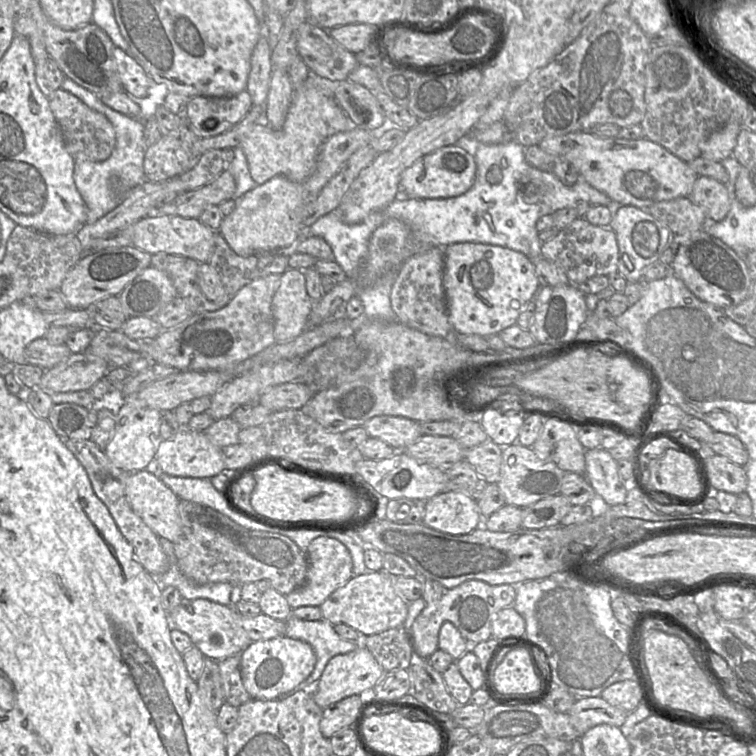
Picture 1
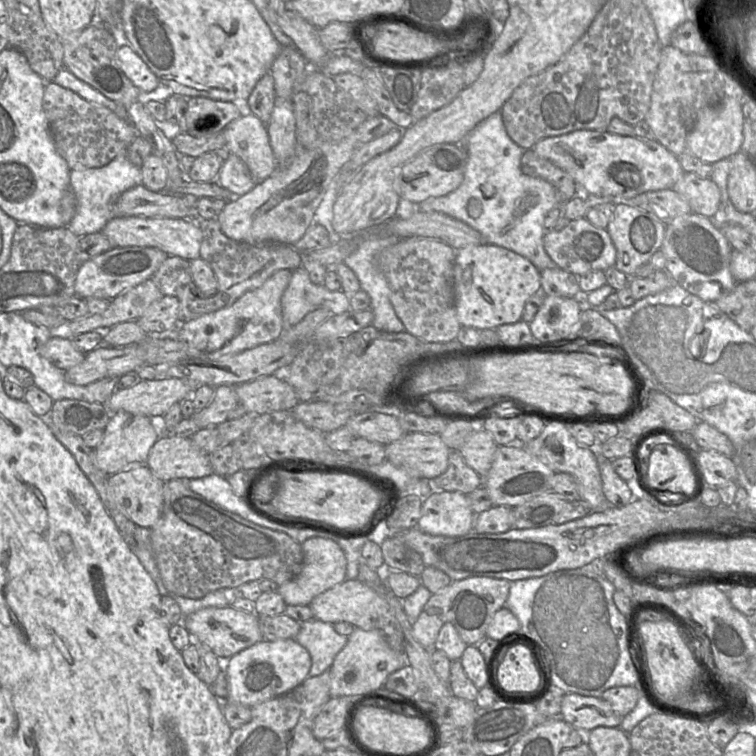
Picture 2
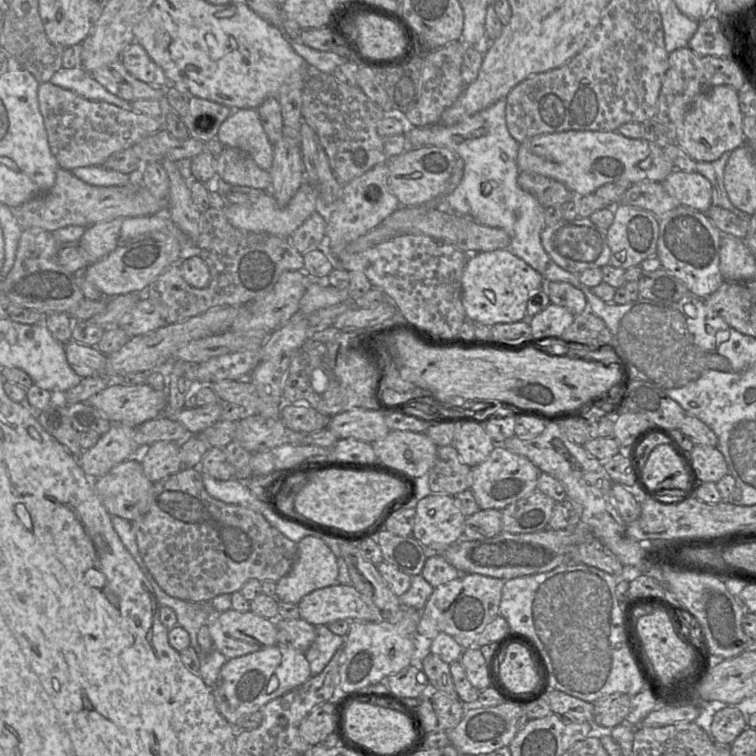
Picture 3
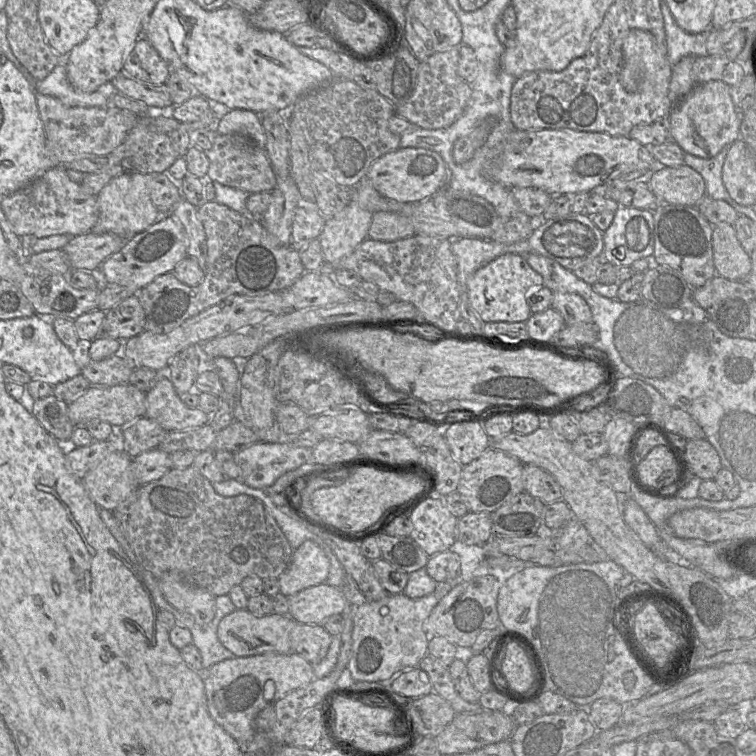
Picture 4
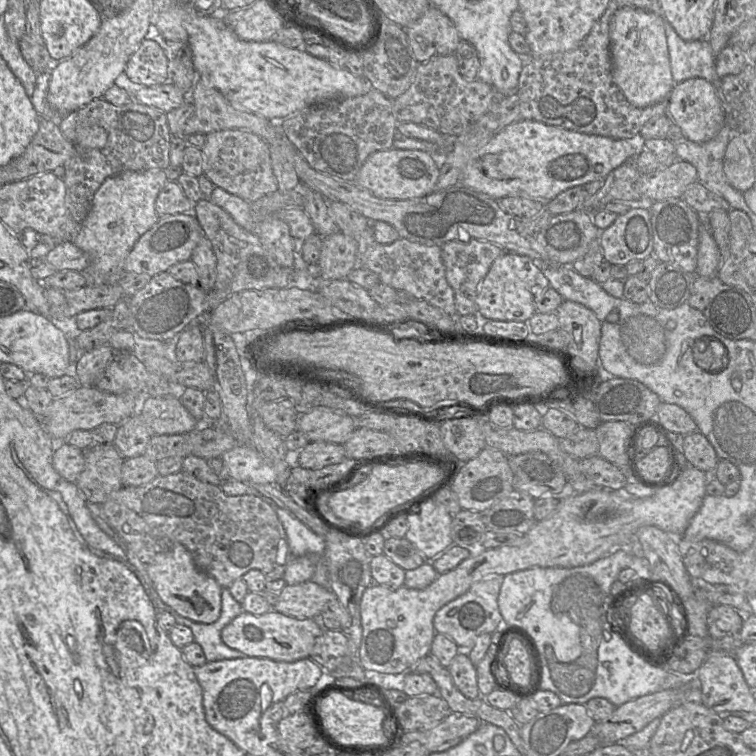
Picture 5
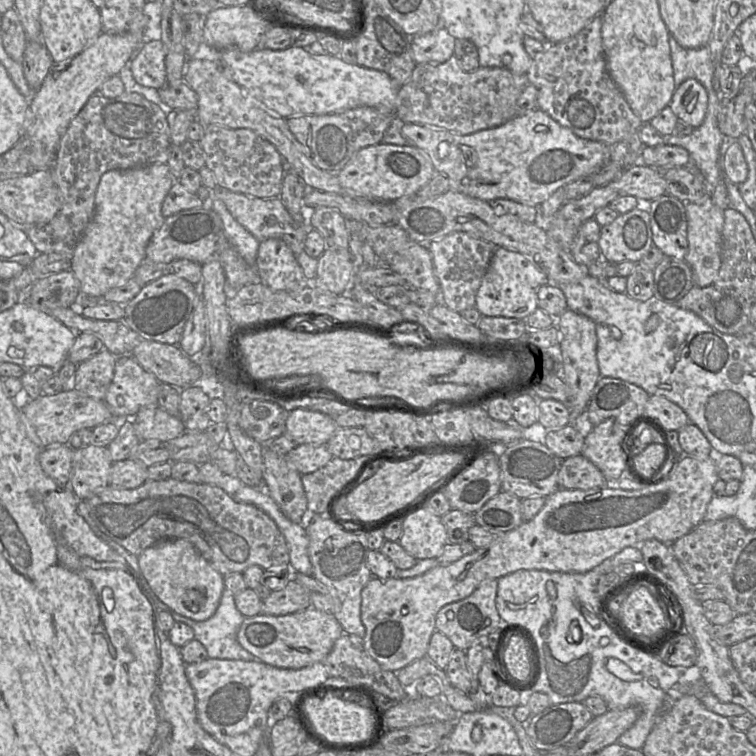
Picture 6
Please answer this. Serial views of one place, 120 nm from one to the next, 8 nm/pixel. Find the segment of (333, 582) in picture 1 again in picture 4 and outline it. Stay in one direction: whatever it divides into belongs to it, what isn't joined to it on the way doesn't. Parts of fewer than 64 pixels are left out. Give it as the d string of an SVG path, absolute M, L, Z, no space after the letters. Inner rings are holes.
M306 540L293 552L285 571L278 577L279 592L286 597L326 582L330 562L323 549L314 541Z

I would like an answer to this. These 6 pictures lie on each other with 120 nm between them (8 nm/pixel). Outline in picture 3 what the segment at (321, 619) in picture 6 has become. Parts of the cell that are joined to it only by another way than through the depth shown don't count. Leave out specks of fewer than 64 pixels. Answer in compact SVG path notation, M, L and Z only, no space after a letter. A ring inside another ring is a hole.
M233 608L215 614L207 624L214 648L227 659L244 656L278 643L276 621Z

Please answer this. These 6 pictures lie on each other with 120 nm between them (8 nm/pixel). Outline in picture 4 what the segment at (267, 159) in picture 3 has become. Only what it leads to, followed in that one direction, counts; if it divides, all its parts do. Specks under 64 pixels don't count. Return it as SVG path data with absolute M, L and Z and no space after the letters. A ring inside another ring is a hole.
M232 109L217 125L218 134L239 134L256 143L259 147L266 147L266 136L259 114L243 110Z

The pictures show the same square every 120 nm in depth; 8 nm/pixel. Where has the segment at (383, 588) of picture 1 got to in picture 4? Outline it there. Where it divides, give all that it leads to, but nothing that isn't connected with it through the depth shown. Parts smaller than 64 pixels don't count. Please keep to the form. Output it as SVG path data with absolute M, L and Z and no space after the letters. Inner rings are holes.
M323 583L291 595L288 602L288 614L297 623L323 625L330 616L343 612L346 598L341 588Z

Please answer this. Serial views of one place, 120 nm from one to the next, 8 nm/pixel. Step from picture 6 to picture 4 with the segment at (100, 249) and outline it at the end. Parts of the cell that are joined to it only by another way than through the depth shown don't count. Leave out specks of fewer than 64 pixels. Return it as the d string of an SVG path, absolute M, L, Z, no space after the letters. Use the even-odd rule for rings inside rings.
M124 173L113 178L97 195L98 220L90 232L96 234L113 233L129 240L134 235L148 229L155 222L160 220L161 217L164 217L164 215L170 215L160 213L151 201L150 193L152 178L152 174L141 173Z

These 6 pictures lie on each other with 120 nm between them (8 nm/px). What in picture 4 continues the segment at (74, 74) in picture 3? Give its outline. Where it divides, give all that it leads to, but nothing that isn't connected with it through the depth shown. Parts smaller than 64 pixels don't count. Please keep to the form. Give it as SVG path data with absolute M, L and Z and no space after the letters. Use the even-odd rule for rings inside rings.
M56 65L42 81L35 82L36 93L59 99L69 107L107 107L110 105L113 90L104 89L86 93L74 88L68 78L65 66Z

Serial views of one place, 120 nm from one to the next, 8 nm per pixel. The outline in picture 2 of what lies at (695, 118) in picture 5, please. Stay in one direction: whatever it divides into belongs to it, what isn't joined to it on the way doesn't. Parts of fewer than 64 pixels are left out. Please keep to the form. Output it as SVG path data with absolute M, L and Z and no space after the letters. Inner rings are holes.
M725 97L717 105L705 106L686 137L686 152L708 164L733 156L741 151L744 119L742 103L733 97Z

